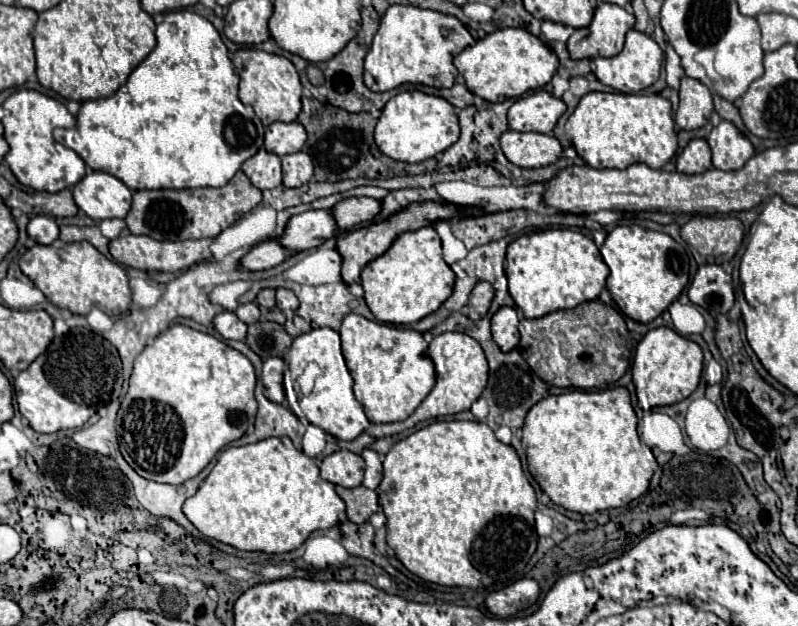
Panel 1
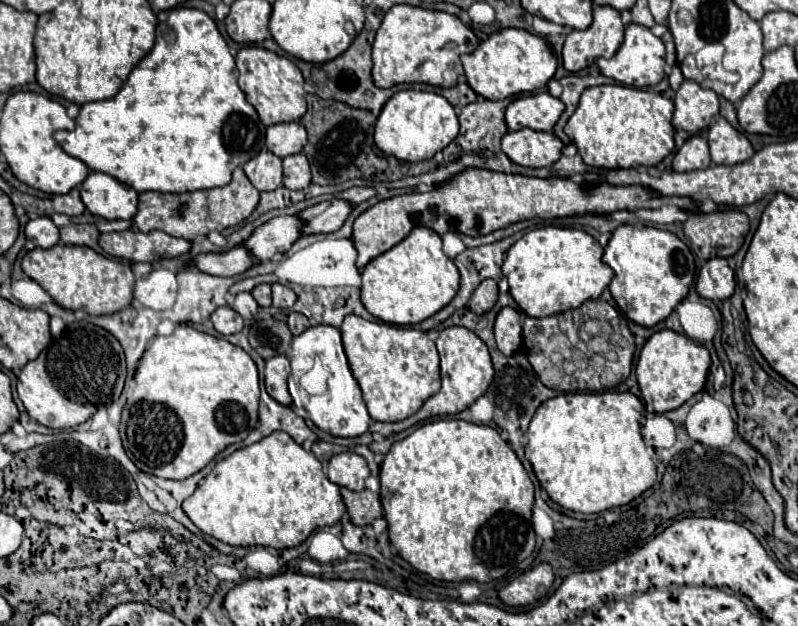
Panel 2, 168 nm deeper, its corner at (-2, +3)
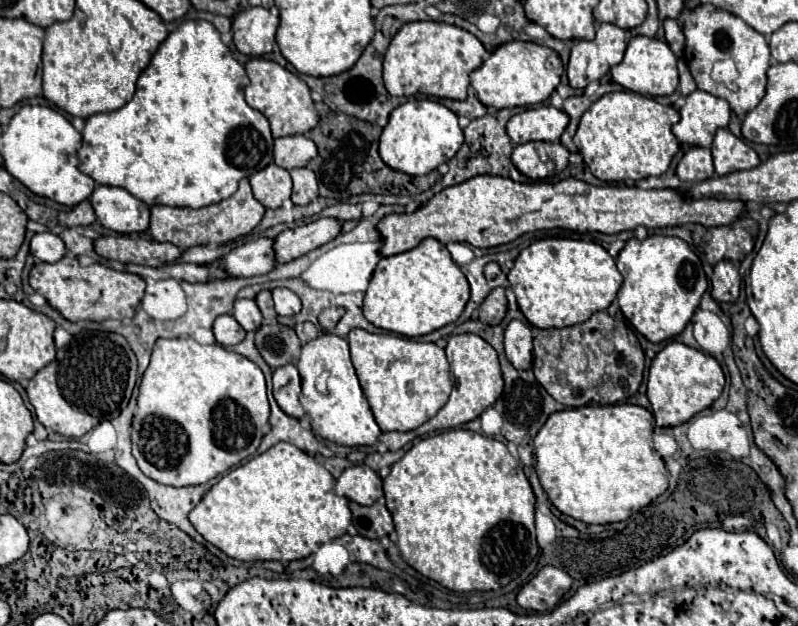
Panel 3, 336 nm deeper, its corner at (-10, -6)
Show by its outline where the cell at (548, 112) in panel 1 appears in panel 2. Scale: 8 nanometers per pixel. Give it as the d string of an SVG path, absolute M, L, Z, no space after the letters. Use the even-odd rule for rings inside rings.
M534 93L514 99L506 109L508 129L518 131L530 127L534 131L552 131L558 117L564 111L564 103L550 93Z

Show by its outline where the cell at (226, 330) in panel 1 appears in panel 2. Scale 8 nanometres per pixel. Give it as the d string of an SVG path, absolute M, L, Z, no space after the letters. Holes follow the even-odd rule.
M218 307L210 321L214 323L214 329L220 333L220 335L232 335L232 333L238 333L242 331L244 327L244 319L232 309L232 307Z

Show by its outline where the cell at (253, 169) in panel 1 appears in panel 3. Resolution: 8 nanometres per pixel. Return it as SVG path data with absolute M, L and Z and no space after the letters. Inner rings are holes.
M268 164L264 170L250 176L250 186L254 198L266 208L280 208L286 198L292 194L290 172L278 168L276 164Z

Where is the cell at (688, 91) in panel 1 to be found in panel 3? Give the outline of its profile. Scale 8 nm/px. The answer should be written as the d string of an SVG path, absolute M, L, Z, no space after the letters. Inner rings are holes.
M696 90L690 96L686 96L686 104L680 110L680 122L674 124L672 132L684 144L708 148L712 144L712 140L714 140L716 130L726 128L728 120L730 120L730 106L728 106L728 102L724 98L716 98L716 96L708 94L708 92Z

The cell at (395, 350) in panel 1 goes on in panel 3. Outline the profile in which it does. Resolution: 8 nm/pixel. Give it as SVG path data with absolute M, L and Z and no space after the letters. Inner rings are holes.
M352 330L348 334L348 344L350 344L350 354L352 354L352 364L356 368L360 386L370 402L370 408L374 412L374 418L380 426L382 432L386 430L400 430L408 432L424 422L428 422L448 400L452 382L450 382L450 366L446 360L446 354L440 346L432 342L416 342L404 336L394 336L392 332L370 333L366 330Z

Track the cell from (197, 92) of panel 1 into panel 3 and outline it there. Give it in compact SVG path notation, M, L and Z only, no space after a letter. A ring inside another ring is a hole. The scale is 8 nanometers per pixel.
M188 20L180 24L158 46L150 64L140 74L134 98L118 110L100 112L86 120L82 130L84 144L78 150L80 172L100 186L126 188L150 206L204 208L230 198L242 178L272 162L270 124L264 114L246 104L244 88L248 84L244 66L232 58L230 48L222 44L220 32L210 22Z

